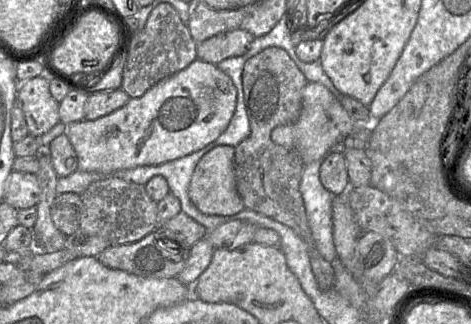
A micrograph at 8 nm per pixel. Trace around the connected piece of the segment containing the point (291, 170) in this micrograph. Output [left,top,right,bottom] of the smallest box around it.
[234,48,334,291]

